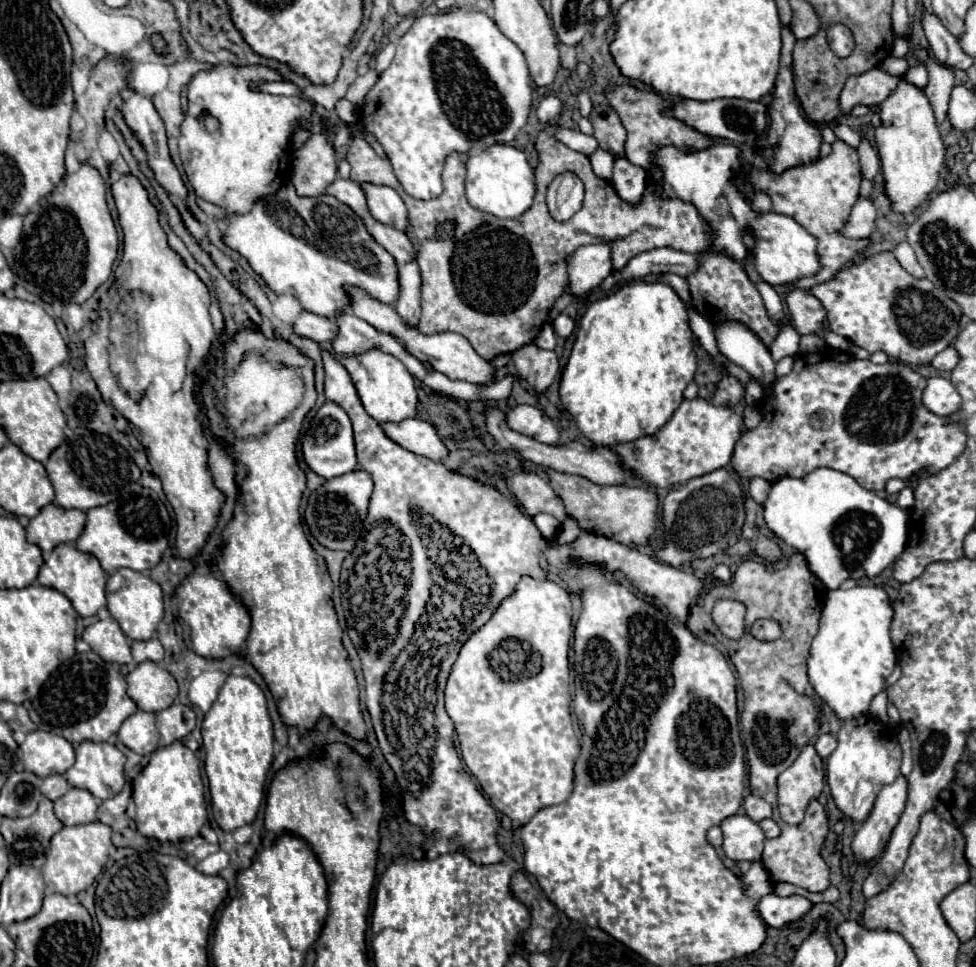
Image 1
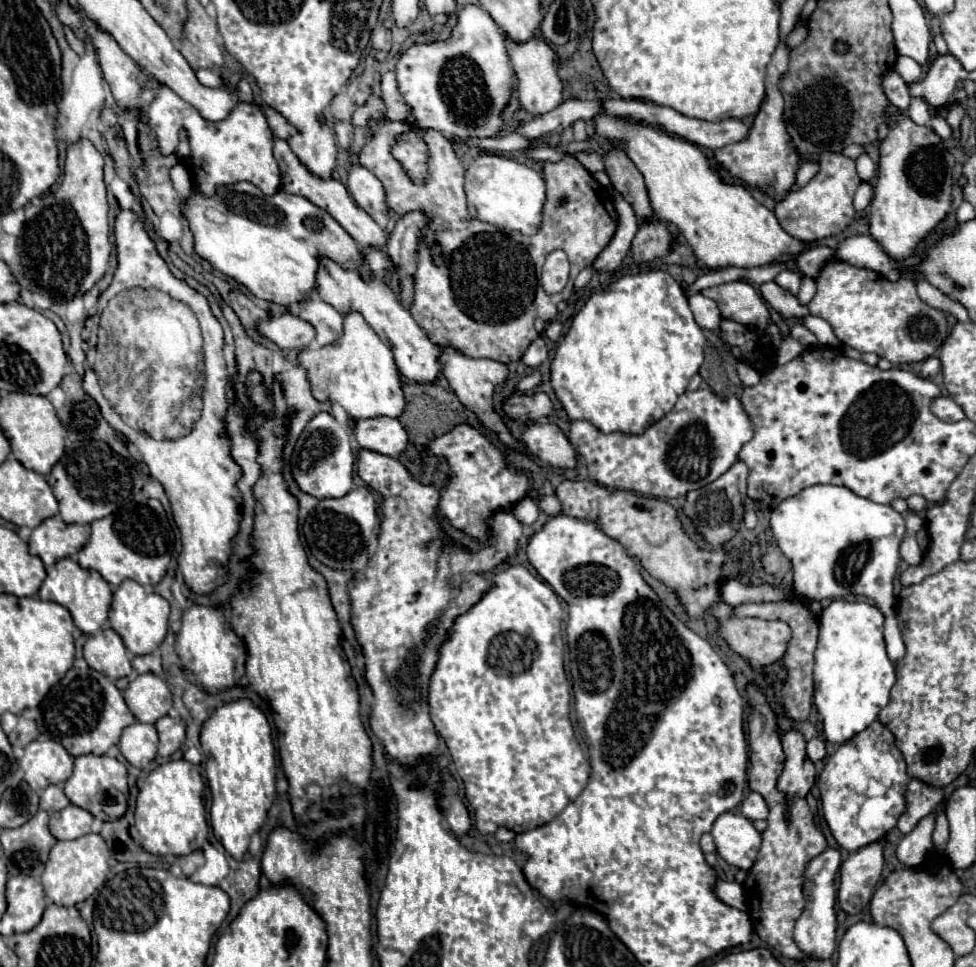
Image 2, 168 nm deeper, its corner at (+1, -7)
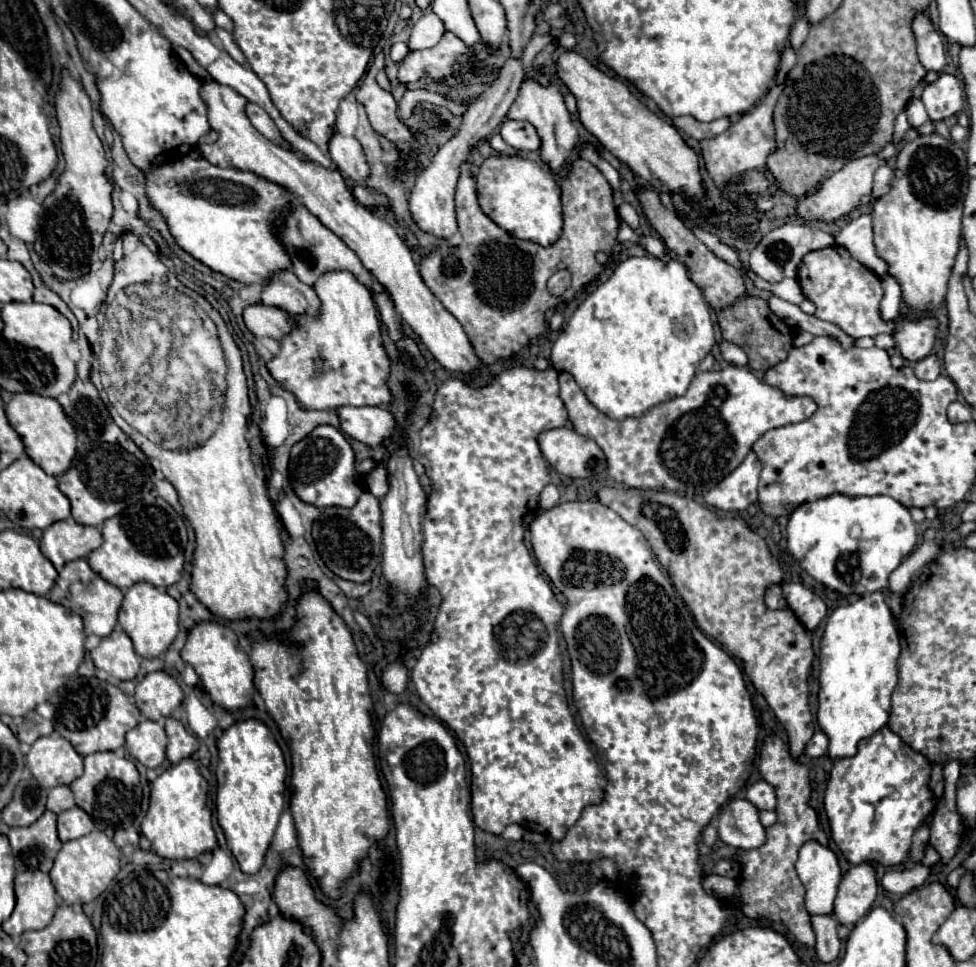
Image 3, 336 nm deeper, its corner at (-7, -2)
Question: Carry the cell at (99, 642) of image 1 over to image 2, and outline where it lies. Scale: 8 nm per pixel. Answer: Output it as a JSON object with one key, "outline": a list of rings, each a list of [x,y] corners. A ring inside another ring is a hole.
{"outline":[[[112,629],[88,637],[84,645],[84,659],[92,669],[108,675],[110,679],[120,679],[132,673],[130,655],[126,655],[120,635]]]}

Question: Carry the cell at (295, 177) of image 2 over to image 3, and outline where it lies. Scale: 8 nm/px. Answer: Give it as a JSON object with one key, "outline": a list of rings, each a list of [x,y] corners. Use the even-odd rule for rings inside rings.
{"outline":[[[248,102],[248,104],[246,104],[246,108],[244,108],[244,112],[246,112],[246,116],[250,118],[250,122],[254,124],[254,128],[256,128],[258,132],[262,132],[266,138],[274,140],[276,144],[286,144],[286,142],[282,140],[282,136],[280,136],[278,128],[274,126],[272,118],[268,116],[268,112],[266,112],[264,108],[260,108],[260,106],[256,106],[256,104]]]}

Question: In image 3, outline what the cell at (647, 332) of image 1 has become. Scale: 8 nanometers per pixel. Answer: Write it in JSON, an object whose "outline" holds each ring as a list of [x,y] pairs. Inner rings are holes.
{"outline":[[[656,256],[628,258],[614,274],[600,284],[578,306],[552,346],[552,366],[570,372],[588,400],[614,420],[642,416],[648,408],[684,394],[694,378],[700,360],[716,344],[710,308],[698,286],[688,278],[686,266],[678,260],[664,262]]]}

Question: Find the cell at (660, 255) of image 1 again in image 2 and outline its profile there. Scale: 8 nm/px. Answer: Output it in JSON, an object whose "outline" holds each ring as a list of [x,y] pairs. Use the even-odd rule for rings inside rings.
{"outline":[[[594,117],[596,131],[610,141],[622,141],[628,157],[646,179],[652,211],[658,219],[674,223],[690,241],[698,267],[768,267],[784,255],[800,255],[812,247],[784,231],[776,215],[758,203],[742,185],[724,183],[708,163],[708,157],[692,143],[680,137],[658,133],[652,127],[622,121],[618,117]]]}

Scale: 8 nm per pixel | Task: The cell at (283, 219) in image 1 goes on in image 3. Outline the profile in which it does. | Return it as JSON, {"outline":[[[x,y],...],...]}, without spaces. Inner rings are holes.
{"outline":[[[184,156],[176,162],[154,166],[146,172],[146,198],[150,206],[164,216],[176,244],[214,272],[220,272],[242,284],[264,284],[272,272],[290,268],[290,258],[282,248],[278,228],[272,226],[272,218],[290,206],[290,198],[284,188],[252,172],[238,168],[218,168],[204,158]]]}

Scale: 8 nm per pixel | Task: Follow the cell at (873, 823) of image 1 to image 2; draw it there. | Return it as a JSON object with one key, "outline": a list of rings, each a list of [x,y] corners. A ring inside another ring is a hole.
{"outline":[[[884,839],[870,843],[854,853],[840,867],[840,907],[846,913],[858,913],[870,903],[874,887],[884,867]]]}

